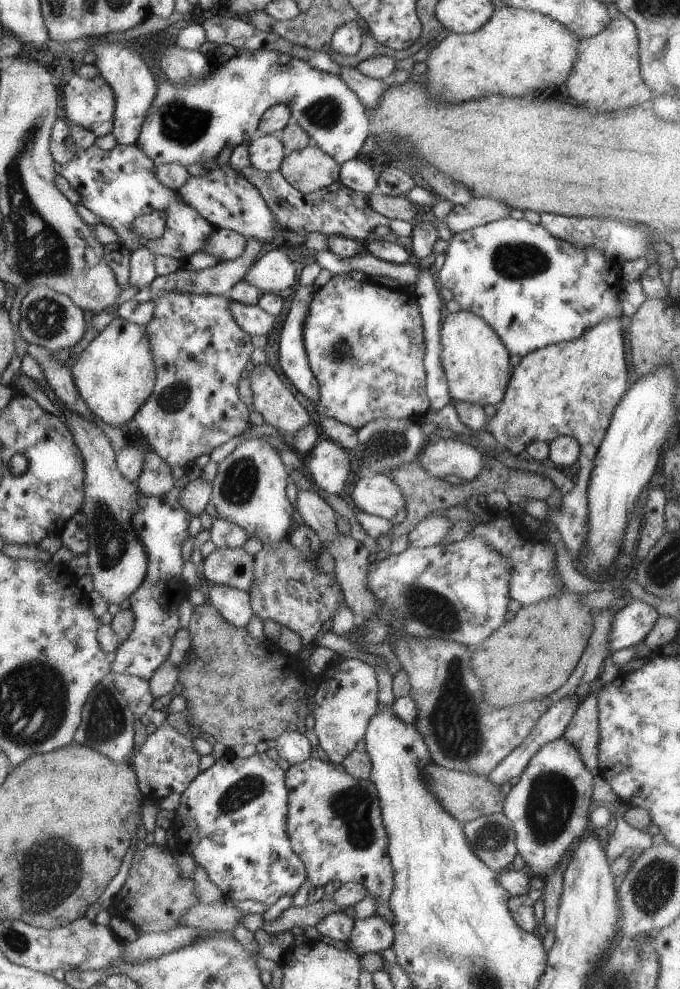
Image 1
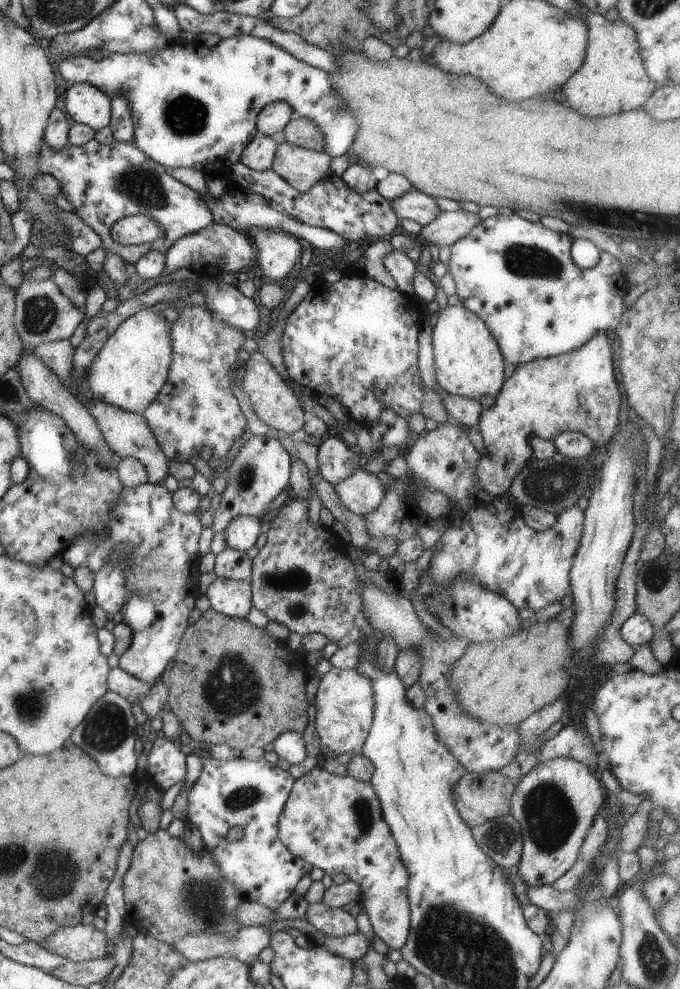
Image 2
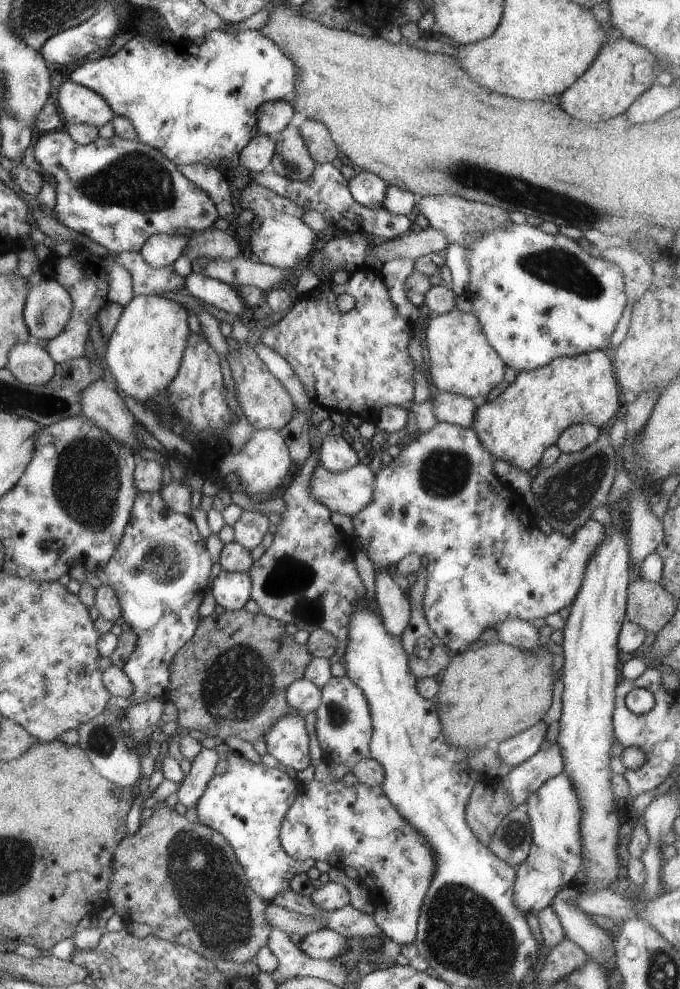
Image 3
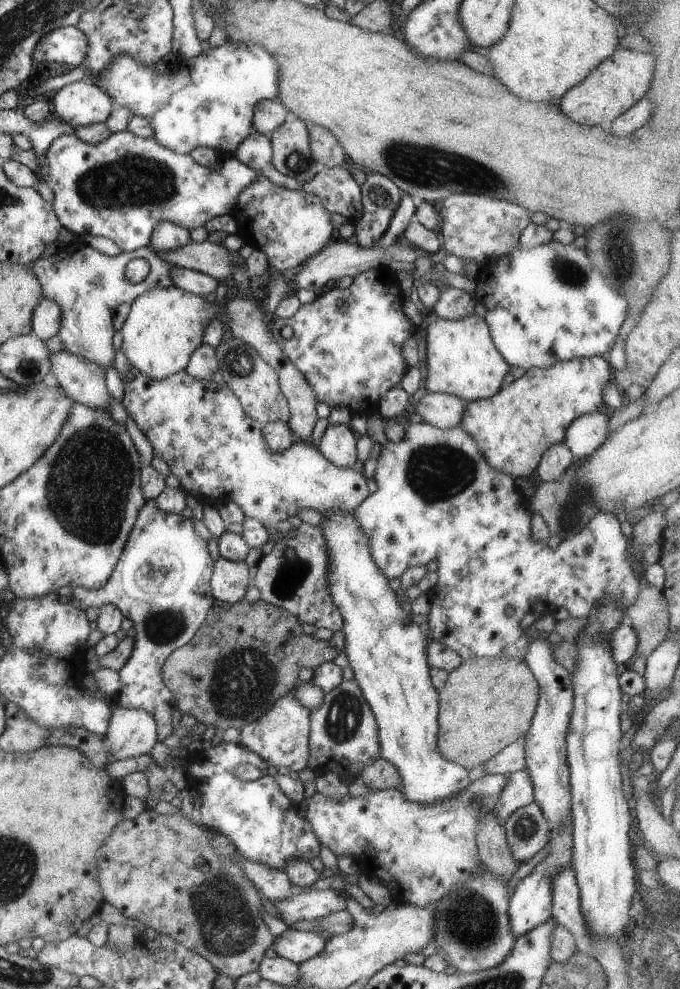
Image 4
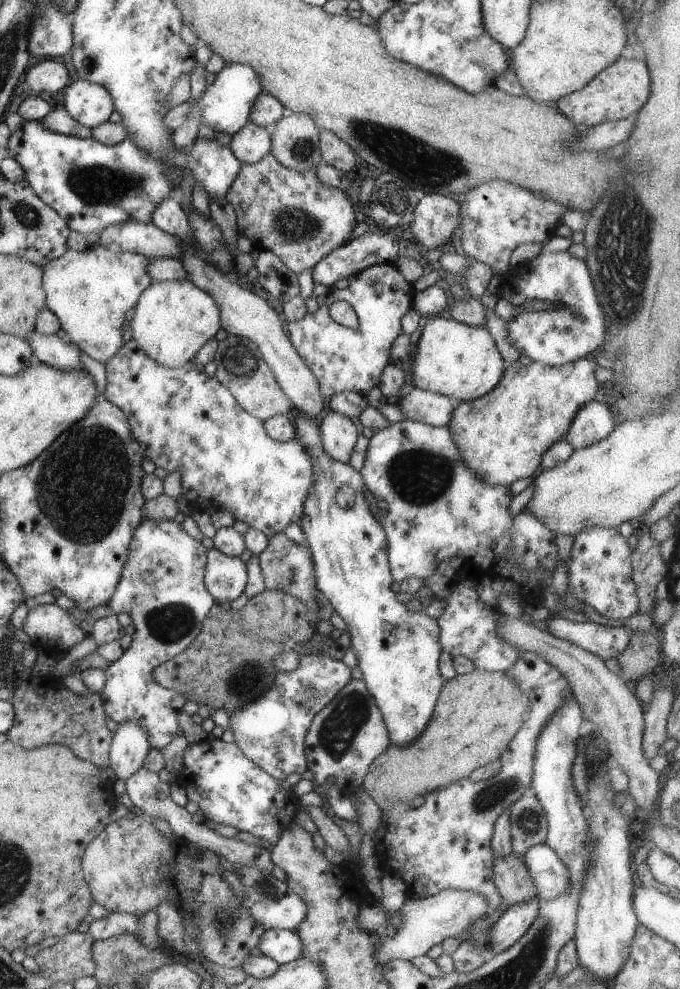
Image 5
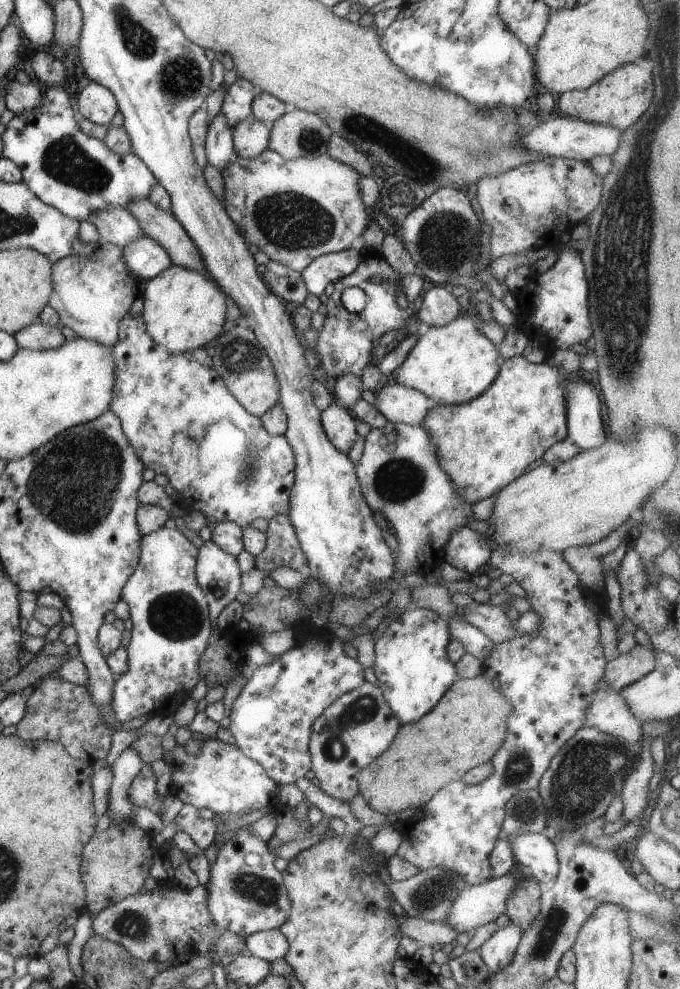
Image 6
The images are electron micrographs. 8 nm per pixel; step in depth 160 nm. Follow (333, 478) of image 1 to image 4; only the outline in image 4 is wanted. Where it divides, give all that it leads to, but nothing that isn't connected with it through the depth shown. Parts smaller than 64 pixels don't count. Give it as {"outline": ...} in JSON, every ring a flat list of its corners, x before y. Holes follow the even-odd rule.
{"outline":[[345,425,327,426,319,438,319,452,331,464,340,468,358,466,355,436]]}

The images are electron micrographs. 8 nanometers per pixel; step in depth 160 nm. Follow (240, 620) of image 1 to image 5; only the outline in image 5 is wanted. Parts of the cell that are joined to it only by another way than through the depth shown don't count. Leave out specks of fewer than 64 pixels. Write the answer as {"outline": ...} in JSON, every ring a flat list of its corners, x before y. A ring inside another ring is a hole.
{"outline":[[215,547,206,552,203,584,215,604,241,598,246,583,246,563,221,554]]}

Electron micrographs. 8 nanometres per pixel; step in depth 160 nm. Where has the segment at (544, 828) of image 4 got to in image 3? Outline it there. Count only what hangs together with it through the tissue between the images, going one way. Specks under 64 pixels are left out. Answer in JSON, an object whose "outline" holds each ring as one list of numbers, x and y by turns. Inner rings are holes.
{"outline":[[522,803,520,807,503,816,499,826,491,834,487,850,498,860,517,868,527,857,529,844,531,844,531,828]]}

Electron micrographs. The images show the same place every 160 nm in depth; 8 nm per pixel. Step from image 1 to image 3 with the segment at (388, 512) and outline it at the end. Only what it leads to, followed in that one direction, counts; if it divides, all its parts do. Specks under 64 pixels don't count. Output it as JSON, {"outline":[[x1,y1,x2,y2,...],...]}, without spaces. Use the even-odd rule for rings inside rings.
{"outline":[[355,464,337,474,319,465,311,474,309,494,330,512,351,517,371,502,375,481,376,474,365,464]]}

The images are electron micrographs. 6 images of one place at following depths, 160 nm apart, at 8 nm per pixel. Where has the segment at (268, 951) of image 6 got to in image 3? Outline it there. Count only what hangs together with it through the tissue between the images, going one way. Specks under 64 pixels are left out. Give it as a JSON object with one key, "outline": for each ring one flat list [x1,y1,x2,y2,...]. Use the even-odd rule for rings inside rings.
{"outline":[[318,929,303,937,297,947,313,959,334,959,349,948,349,942,333,930]]}

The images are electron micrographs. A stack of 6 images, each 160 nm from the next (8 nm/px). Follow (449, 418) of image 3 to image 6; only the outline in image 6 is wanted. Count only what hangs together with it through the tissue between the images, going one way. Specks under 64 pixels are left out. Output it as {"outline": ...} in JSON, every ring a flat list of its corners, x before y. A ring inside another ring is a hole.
{"outline":[[386,384,374,393,373,406,390,423,420,424,426,412,435,405,418,390,395,384]]}

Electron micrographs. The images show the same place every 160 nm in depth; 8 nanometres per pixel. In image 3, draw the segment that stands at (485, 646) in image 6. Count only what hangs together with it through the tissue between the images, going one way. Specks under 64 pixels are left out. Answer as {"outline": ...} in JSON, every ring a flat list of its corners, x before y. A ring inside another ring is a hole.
{"outline":[[438,422,427,432,421,432,415,440,407,446,400,448,399,454,385,466,380,467,376,474,374,482,373,498,371,502,359,510,357,515,351,516,353,525,353,538,359,547,367,554,369,561,373,564,375,570,386,570,389,566,395,566,403,556,407,554,415,554,419,556,423,563,425,575,425,593,423,594,423,602,421,602,421,610,425,616,425,622,429,626,429,630,439,638,451,653,457,654,467,651,467,646,471,642,477,641,495,622,505,620,505,618,517,618,527,621,528,619,544,619,552,613,557,613,559,608,569,606,576,597,577,591,581,586,584,571,594,550,606,538,604,525,589,517,581,526,575,529,571,536,565,536,563,533,553,531,550,535,543,534,538,529,536,510,531,510,527,506,527,502,523,500,523,496,519,492,515,492,513,488,507,488,501,484,501,480,495,474,491,456,487,450,479,443,475,432,471,428,462,428,445,422]]}

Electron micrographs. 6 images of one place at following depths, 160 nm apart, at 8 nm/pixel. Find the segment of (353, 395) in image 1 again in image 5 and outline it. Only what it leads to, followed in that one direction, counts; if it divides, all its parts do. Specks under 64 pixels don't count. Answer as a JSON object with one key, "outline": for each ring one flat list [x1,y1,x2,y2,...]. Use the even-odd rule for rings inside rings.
{"outline":[[374,264,349,277,349,284,343,289,329,290,325,302,313,314,305,312,299,320,287,324,287,336,299,358,311,370,317,379,321,398,327,402,337,392,357,392,366,396,369,390,380,386,381,370,391,362,390,348,393,340,401,334,400,320,411,306,414,289,403,280,399,271,390,264],[335,300,344,300,350,304,357,318,357,328,345,328,333,322,327,313,327,307]]}

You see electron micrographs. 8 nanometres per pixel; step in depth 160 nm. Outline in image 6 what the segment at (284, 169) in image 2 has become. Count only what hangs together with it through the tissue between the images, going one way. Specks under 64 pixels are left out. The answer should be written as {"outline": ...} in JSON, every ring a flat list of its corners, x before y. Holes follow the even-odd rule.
{"outline":[[295,108,283,113,268,127,268,149,285,160,325,153,333,133,317,114]]}

